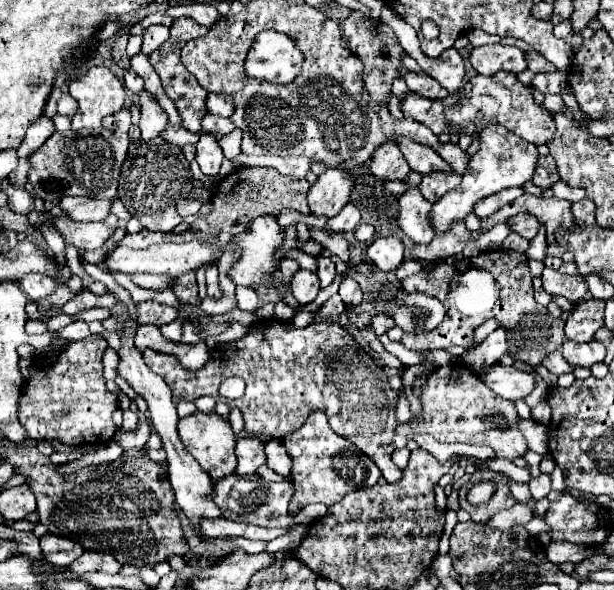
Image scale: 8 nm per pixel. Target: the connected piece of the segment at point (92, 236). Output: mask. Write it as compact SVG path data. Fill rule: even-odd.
M52 217L56 229L60 231L66 245L74 245L84 251L100 249L106 239L114 233L114 227L106 225L104 221L98 223L76 223L68 217Z

